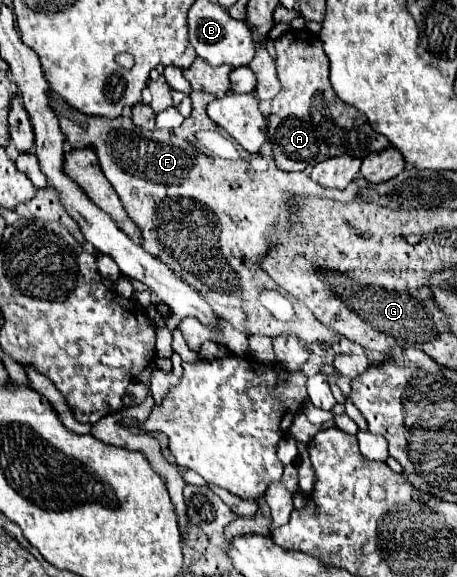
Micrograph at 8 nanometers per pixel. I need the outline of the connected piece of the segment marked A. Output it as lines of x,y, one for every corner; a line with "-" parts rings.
289,30
273,40
273,44
277,50
281,92
271,104
269,138
277,168
285,172
299,172
337,154
365,158
371,152
381,152
391,146
385,136
373,132
367,118
357,108
337,98
329,82
329,58
323,52
317,34
309,30

